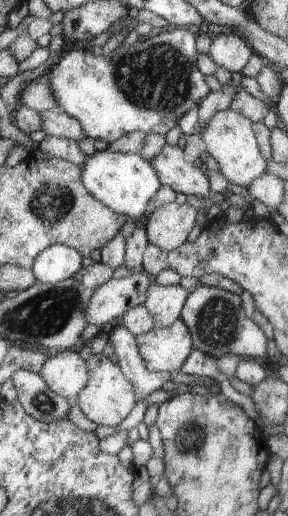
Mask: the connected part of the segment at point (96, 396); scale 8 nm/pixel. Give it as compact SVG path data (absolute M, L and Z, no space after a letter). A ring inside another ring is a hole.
M93 355L87 365L91 374L90 382L87 389L78 395L75 402L94 423L111 427L120 425L126 417L130 417L130 413L136 407L136 402L139 401L133 383L126 378L121 366L110 361L106 355Z

